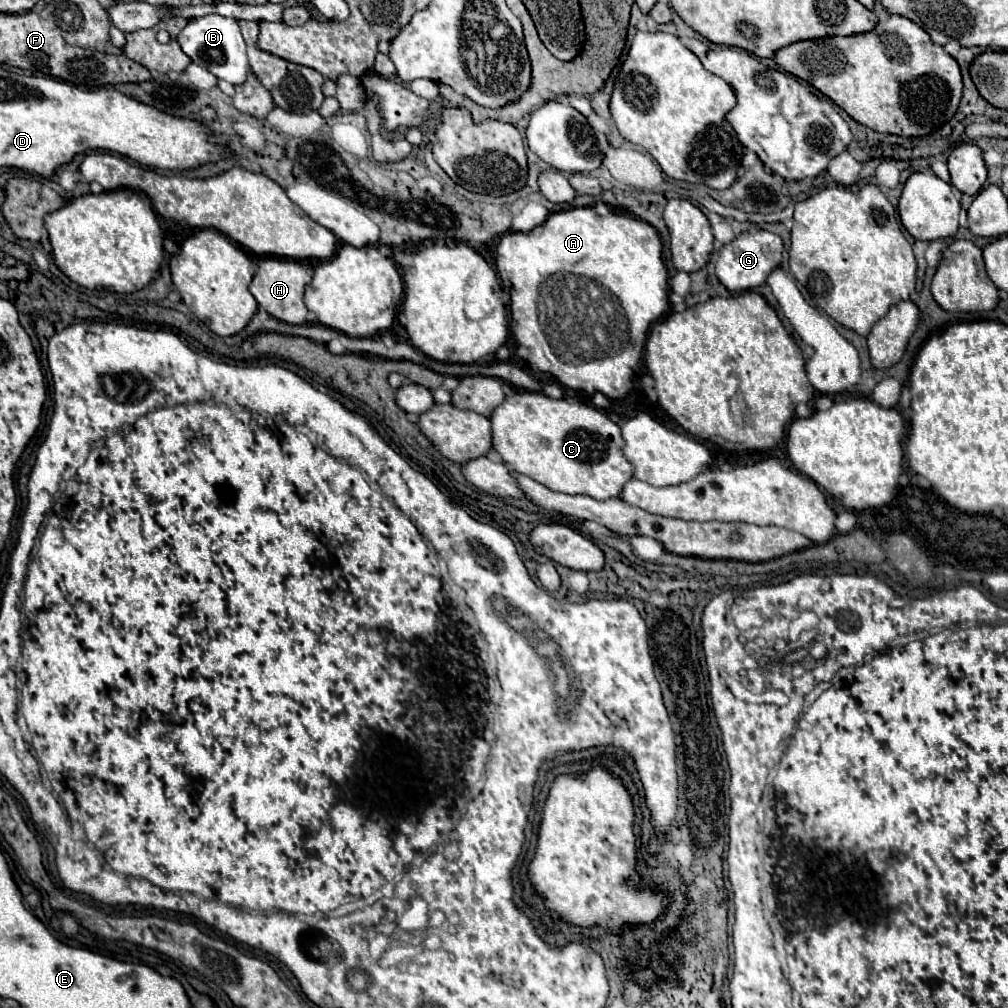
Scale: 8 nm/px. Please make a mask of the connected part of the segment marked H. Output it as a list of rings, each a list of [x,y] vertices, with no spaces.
[[[267,257],[260,261],[249,291],[271,317],[291,323],[291,325],[303,325],[307,317],[307,307],[303,303],[303,291],[307,283],[311,283],[313,274],[313,267],[308,260]]]

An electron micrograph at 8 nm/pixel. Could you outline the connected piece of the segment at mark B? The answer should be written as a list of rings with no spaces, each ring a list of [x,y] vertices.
[[[203,15],[197,19],[189,19],[185,29],[179,33],[177,43],[181,45],[183,53],[191,57],[193,63],[199,67],[205,67],[211,71],[217,79],[229,81],[231,85],[241,85],[249,73],[249,63],[247,63],[247,45],[241,37],[239,25],[231,17],[221,17],[221,15]]]

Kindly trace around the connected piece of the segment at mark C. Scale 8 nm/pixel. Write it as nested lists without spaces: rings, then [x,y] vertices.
[[[519,389],[507,395],[503,405],[499,405],[493,415],[493,447],[503,457],[503,461],[517,473],[523,473],[551,491],[567,495],[589,495],[599,501],[619,497],[625,483],[633,479],[633,465],[623,453],[623,437],[619,425],[615,425],[607,412],[599,411],[591,403],[576,398],[563,397],[549,399],[543,393],[533,393]]]

